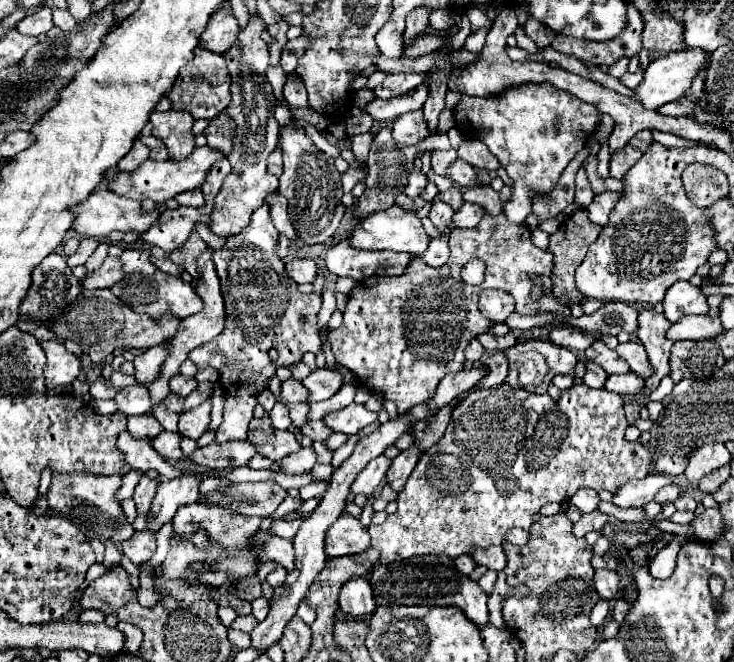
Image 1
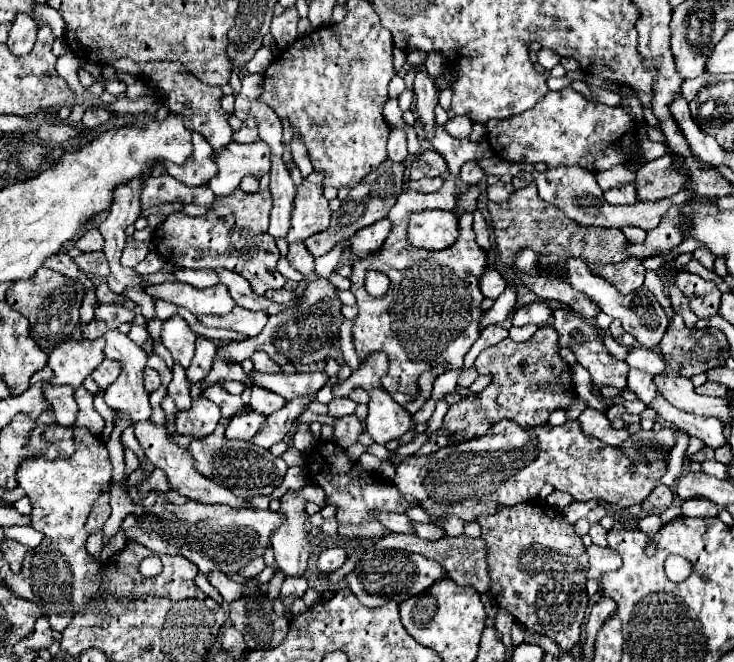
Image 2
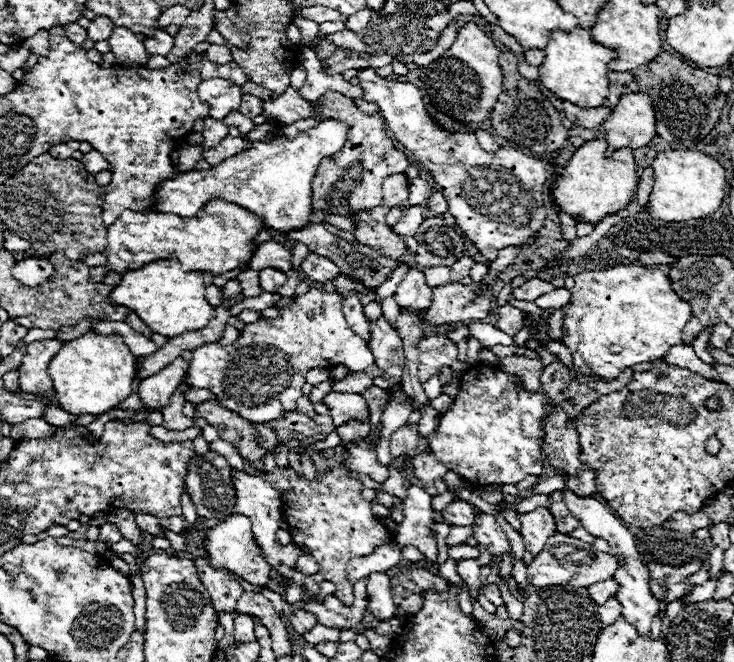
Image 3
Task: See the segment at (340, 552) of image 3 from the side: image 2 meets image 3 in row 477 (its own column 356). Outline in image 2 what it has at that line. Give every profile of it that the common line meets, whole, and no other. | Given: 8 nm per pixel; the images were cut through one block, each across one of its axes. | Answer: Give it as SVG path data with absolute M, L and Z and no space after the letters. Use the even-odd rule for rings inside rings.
M450 176L438 192L422 194L416 190L402 192L390 210L392 230L384 242L384 248L372 256L372 260L358 260L352 268L352 294L356 296L358 316L354 320L354 346L358 358L364 360L368 352L382 350L390 358L388 374L382 384L388 392L416 392L416 380L422 372L448 362L450 368L460 368L464 354L480 336L478 322L482 316L480 302L484 296L478 290L478 278L486 270L486 252L476 244L472 230L472 216L462 214L458 218L460 236L454 246L446 250L422 250L408 244L408 216L412 212L432 208L454 208L456 180ZM364 270L380 270L390 278L390 290L382 298L372 298L364 290Z

